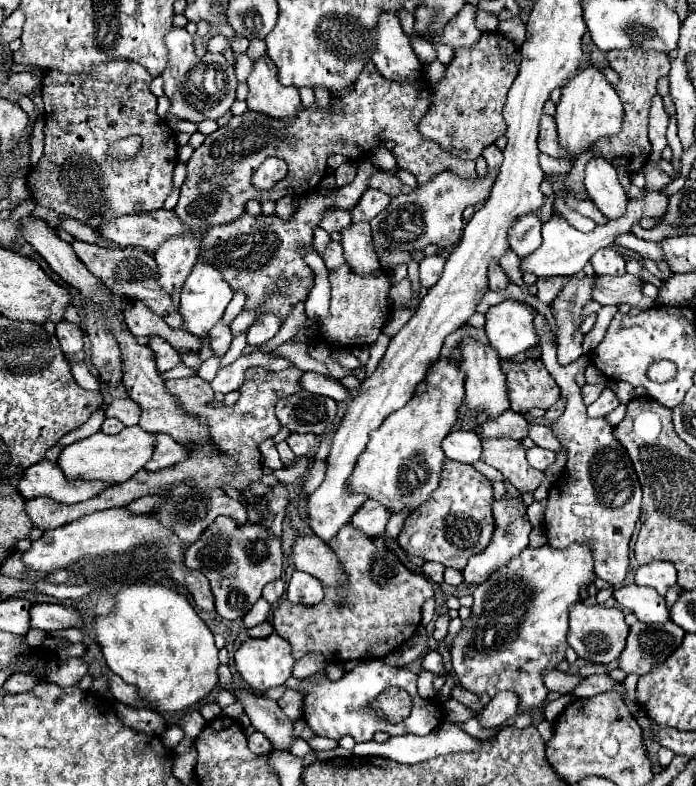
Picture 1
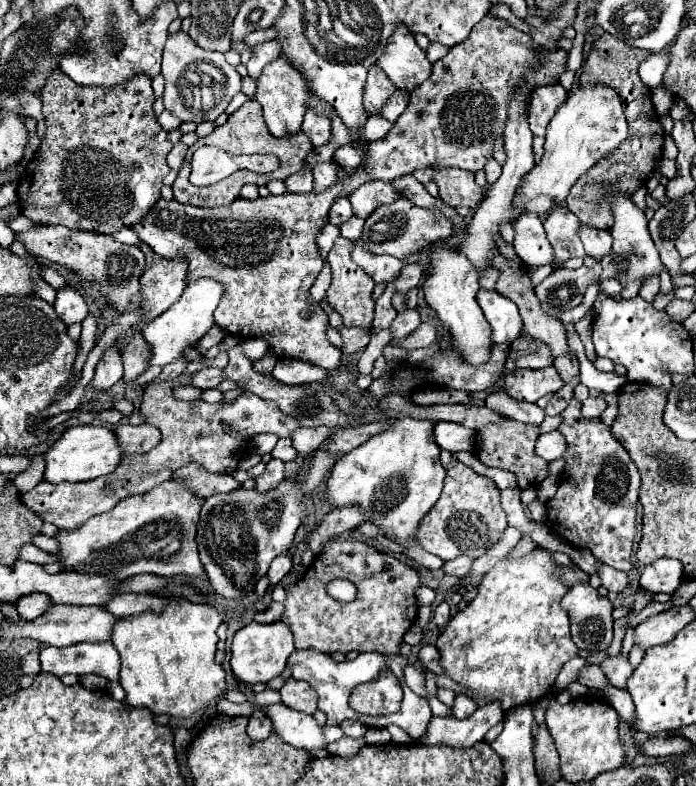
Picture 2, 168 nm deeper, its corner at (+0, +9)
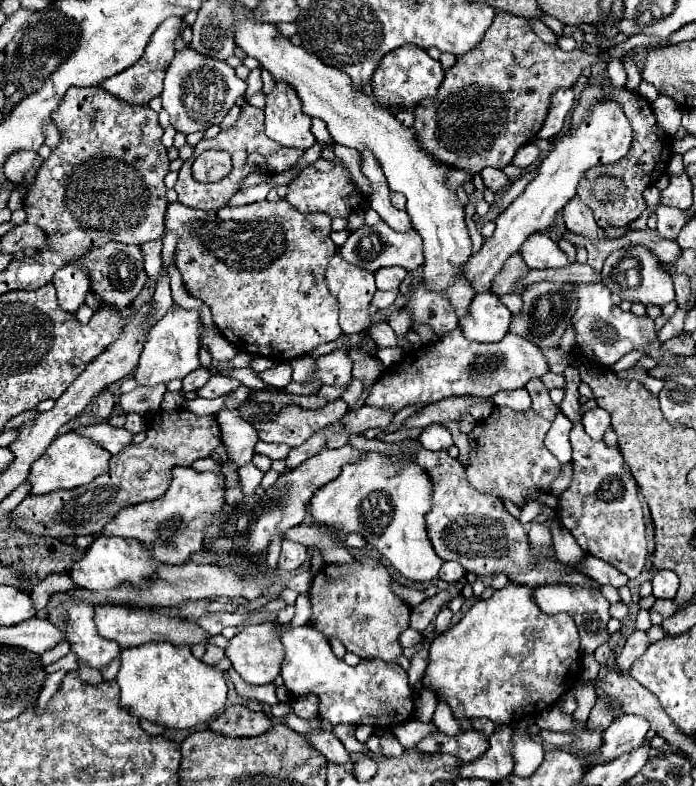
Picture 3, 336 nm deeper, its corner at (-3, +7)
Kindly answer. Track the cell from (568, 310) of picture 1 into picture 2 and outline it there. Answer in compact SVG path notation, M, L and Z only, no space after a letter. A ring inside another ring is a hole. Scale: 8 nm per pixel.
M566 354L554 360L554 368L558 370L564 384L570 384L578 376L578 360L574 354Z

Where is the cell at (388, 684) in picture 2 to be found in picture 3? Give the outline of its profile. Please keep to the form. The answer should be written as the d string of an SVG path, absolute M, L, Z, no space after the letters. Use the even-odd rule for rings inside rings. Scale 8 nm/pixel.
M365 554L355 556L353 562L349 564L323 566L323 570L319 570L319 574L313 578L313 584L309 588L309 602L313 608L311 626L317 628L327 640L333 638L341 640L349 652L361 658L379 658L385 660L387 664L397 664L397 656L403 654L403 646L399 644L399 634L409 628L411 608L391 590L393 582L395 580L389 574L389 570L377 558Z

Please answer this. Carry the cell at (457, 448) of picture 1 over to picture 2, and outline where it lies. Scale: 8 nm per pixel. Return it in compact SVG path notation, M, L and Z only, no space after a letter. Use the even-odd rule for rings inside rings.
M436 422L434 442L448 452L474 450L474 432L470 428L458 426L454 422Z

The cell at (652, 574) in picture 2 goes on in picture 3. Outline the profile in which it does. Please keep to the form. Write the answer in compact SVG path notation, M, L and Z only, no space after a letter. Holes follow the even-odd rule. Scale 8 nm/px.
M657 570L653 576L653 596L655 598L675 598L679 588L679 578L675 572Z

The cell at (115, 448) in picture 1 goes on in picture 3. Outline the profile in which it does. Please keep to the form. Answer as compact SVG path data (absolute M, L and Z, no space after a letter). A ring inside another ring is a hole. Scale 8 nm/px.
M67 432L57 436L51 446L37 458L37 462L31 466L29 472L29 482L31 482L31 492L33 494L47 494L53 490L71 490L83 484L89 484L97 476L109 472L109 458L111 454L105 452L97 442L89 442L89 438L77 434L77 432Z

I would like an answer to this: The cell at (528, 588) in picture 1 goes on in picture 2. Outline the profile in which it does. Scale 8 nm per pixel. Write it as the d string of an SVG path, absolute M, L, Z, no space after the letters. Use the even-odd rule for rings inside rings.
M534 548L530 554L526 554L526 556L518 558L518 560L512 560L512 562L506 560L506 558L500 560L500 562L482 578L482 582L480 582L480 586L478 586L476 598L474 598L466 608L462 608L462 610L446 624L446 628L444 628L442 634L438 636L440 664L442 664L444 672L446 672L446 676L450 676L458 686L462 686L462 688L464 688L464 694L470 696L478 706L486 706L486 704L490 704L490 702L500 702L502 710L508 712L508 710L514 708L514 706L522 706L522 704L530 704L530 702L536 704L540 698L544 698L544 696L554 688L554 680L556 680L558 672L562 670L562 666L564 666L570 658L574 658L574 656L578 654L578 648L576 648L576 644L574 644L572 638L570 638L568 614L566 614L566 610L560 608L560 598L566 594L568 588L566 588L562 582L558 582L558 574L554 574L554 570L556 570L556 564L554 564L552 560L548 560L548 552L544 552L542 548Z

